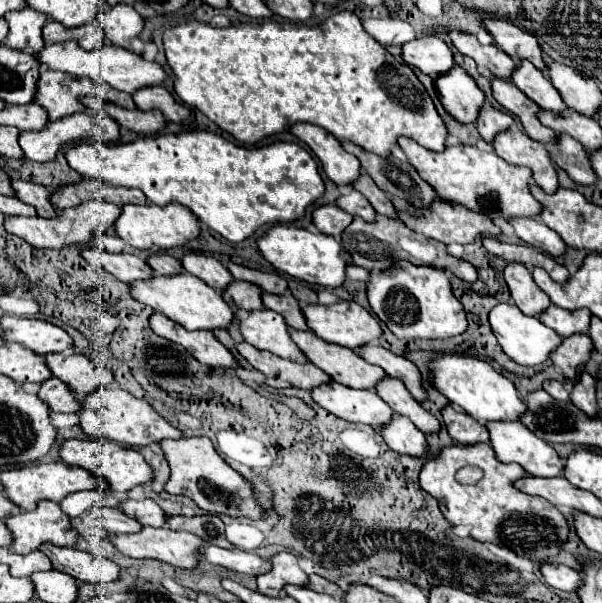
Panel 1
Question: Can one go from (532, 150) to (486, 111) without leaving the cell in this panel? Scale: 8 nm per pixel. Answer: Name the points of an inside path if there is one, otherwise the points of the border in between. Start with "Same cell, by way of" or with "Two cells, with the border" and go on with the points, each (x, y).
Two cells, with the border (490, 144), (501, 131), (506, 131), (507, 129), (512, 129), (517, 126)

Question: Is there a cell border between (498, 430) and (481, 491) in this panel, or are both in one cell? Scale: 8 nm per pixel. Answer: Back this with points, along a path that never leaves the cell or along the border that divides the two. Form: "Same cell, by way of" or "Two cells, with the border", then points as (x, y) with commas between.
Two cells, with the border (488, 443), (493, 448), (493, 451), (495, 452), (497, 459), (501, 461), (501, 463), (518, 463), (526, 471), (526, 474)

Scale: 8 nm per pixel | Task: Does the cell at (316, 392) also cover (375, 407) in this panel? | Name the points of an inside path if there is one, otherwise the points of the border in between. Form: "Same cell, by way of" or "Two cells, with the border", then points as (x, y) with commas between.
Same cell, by way of (357, 401)

